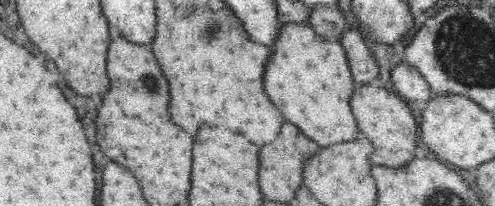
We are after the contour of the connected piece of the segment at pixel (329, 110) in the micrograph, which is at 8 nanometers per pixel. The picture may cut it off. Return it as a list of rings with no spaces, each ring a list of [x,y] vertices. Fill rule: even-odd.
[[[286,23],[274,37],[274,55],[266,67],[264,87],[280,113],[321,147],[354,141],[361,136],[350,109],[350,95],[356,86],[342,44],[324,41],[310,23]]]

